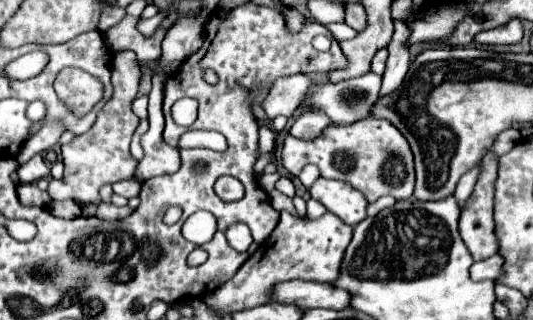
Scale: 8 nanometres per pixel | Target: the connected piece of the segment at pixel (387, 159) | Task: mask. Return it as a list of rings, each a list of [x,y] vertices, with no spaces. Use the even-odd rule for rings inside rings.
[[[374,116],[350,126],[328,126],[322,136],[310,142],[288,134],[282,150],[282,162],[294,176],[298,176],[306,164],[316,164],[324,178],[336,178],[352,184],[368,202],[376,202],[386,194],[396,200],[406,200],[414,194],[414,156],[410,144],[396,126]]]

